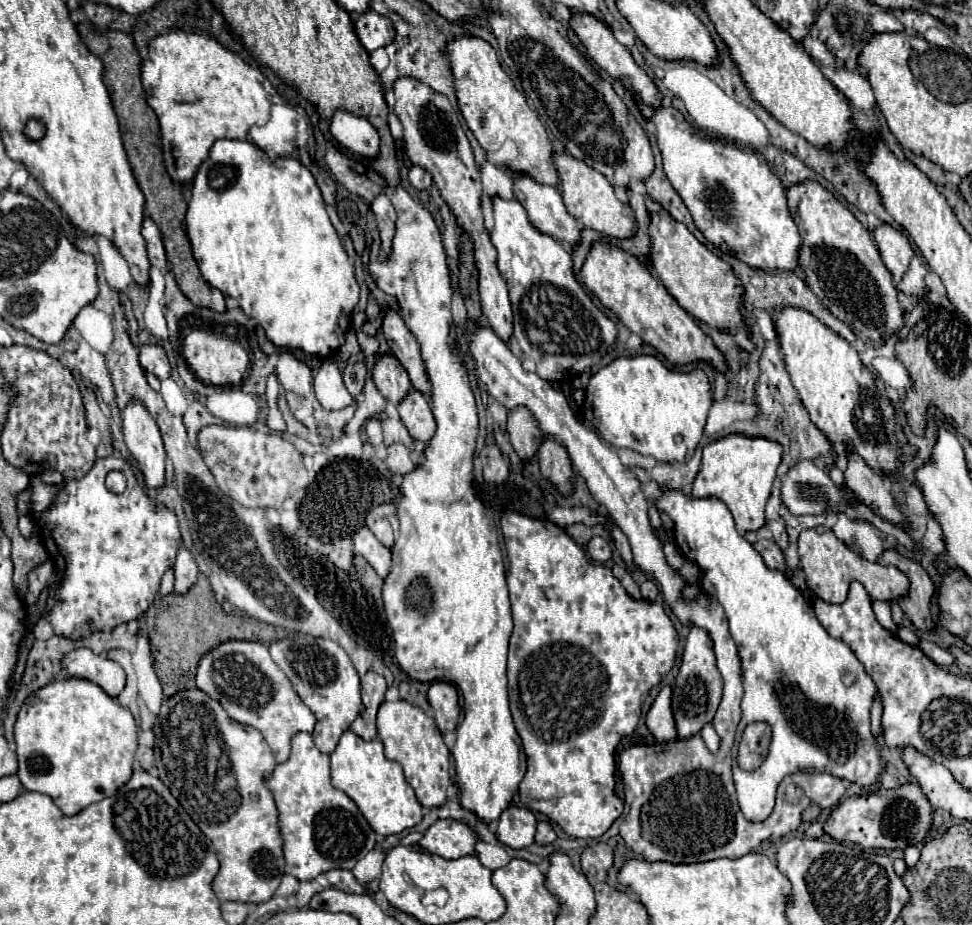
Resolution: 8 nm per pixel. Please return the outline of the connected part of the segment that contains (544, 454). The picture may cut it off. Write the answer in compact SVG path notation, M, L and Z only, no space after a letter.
M543 439L539 447L539 465L541 475L547 475L547 479L563 493L569 495L573 491L573 465L567 455L567 449L561 443L555 443L553 439Z

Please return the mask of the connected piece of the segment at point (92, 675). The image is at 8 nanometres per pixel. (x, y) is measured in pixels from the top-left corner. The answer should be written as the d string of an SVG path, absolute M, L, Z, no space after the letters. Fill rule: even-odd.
M75 649L75 651L67 653L63 659L63 667L69 671L69 677L81 677L81 679L89 679L89 681L97 683L109 697L117 697L125 689L123 667L111 659L103 659L103 657L95 655L91 649Z

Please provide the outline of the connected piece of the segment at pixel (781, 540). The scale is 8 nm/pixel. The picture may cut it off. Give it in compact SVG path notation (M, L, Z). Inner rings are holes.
M783 519L771 521L771 523L769 523L769 529L771 529L771 533L773 533L773 541L775 541L781 549L785 549L785 547L787 547L787 531L785 531Z

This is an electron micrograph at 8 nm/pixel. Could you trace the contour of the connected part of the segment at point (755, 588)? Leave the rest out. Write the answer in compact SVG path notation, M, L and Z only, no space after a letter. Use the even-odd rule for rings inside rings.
M661 487L661 495L655 499L659 511L665 511L675 523L675 543L685 559L691 559L701 569L701 589L715 597L727 615L731 635L735 639L741 665L743 665L743 703L741 703L741 723L735 733L733 745L733 773L739 807L745 819L761 823L773 811L775 791L781 779L795 771L817 771L829 773L833 777L847 779L857 785L871 785L883 773L883 761L879 759L877 741L869 731L869 709L877 693L873 679L865 673L863 665L855 653L839 639L831 637L819 623L811 603L805 601L803 593L791 583L785 571L775 571L763 563L763 557L755 547L737 533L731 511L721 499L715 497L691 497L679 489ZM845 673L855 673L851 685L843 683ZM763 721L771 727L771 745L769 755L763 765L749 773L737 765L737 747L743 735L743 729L749 723Z

